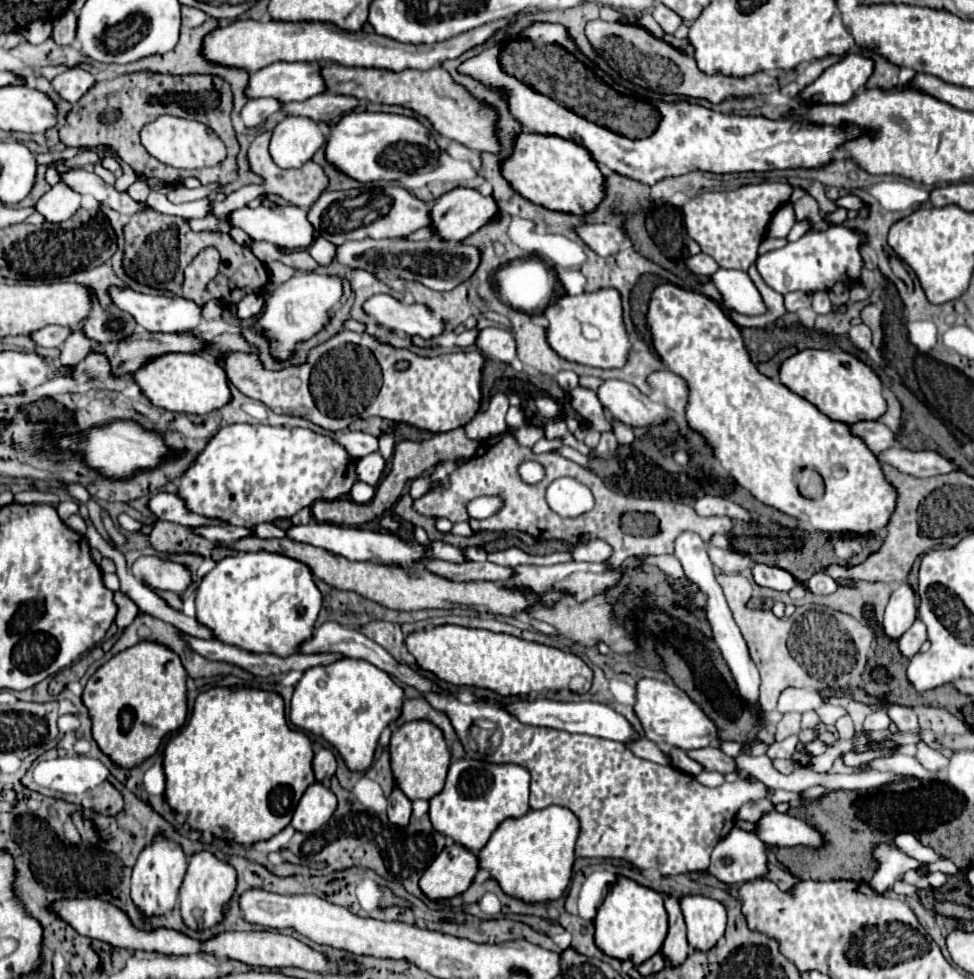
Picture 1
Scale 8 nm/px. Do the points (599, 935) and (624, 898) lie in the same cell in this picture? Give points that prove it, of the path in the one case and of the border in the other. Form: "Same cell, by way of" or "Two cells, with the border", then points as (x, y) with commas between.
Same cell, by way of (622, 933)

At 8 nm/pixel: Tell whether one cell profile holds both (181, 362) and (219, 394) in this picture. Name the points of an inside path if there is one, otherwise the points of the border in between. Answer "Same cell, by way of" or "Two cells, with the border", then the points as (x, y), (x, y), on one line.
Same cell, by way of (194, 384)

